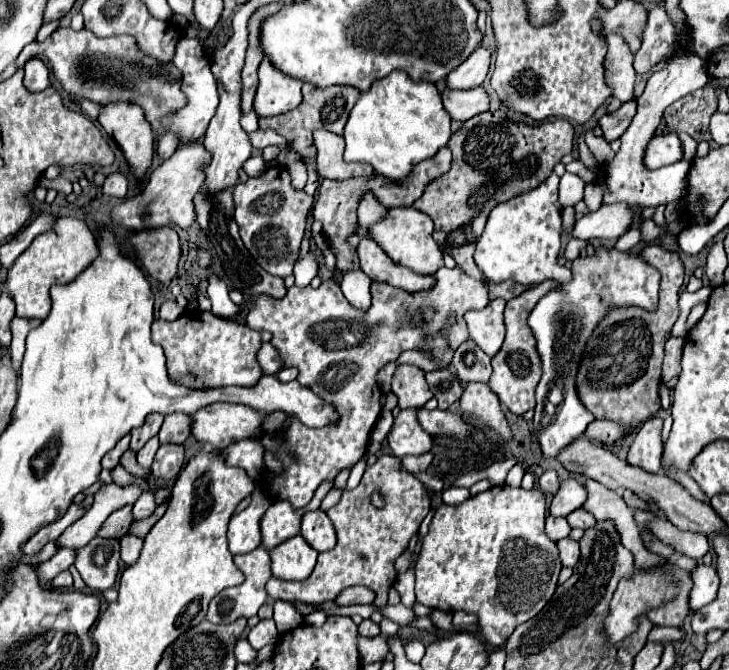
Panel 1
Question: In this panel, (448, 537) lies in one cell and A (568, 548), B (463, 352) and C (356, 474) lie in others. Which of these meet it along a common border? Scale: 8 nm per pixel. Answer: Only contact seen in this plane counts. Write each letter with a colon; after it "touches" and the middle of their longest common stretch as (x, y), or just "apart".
A: touches (558, 554)
B: apart
C: apart

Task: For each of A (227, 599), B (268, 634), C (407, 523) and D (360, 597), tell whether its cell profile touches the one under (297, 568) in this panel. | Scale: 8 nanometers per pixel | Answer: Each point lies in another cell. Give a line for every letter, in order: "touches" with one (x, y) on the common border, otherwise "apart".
A: touches (270, 564)
B: apart
C: touches (298, 580)
D: apart

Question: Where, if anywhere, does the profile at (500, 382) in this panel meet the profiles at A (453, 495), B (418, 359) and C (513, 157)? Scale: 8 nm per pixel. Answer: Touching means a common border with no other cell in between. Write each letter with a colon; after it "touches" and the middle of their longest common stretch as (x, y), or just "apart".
A: apart
B: apart
C: touches (520, 294)

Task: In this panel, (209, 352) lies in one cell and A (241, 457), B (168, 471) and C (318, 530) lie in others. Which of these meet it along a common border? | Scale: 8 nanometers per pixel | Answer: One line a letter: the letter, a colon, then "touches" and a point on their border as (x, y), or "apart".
A: apart
B: apart
C: apart

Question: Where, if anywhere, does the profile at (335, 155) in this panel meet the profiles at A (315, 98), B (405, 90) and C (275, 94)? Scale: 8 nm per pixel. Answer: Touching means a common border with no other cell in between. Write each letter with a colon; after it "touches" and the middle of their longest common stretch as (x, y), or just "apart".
A: touches (313, 139)
B: touches (354, 162)
C: apart

